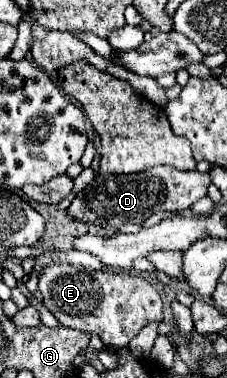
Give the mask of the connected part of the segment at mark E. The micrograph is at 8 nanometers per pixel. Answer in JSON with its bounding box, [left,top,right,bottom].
[39,263,163,349]

